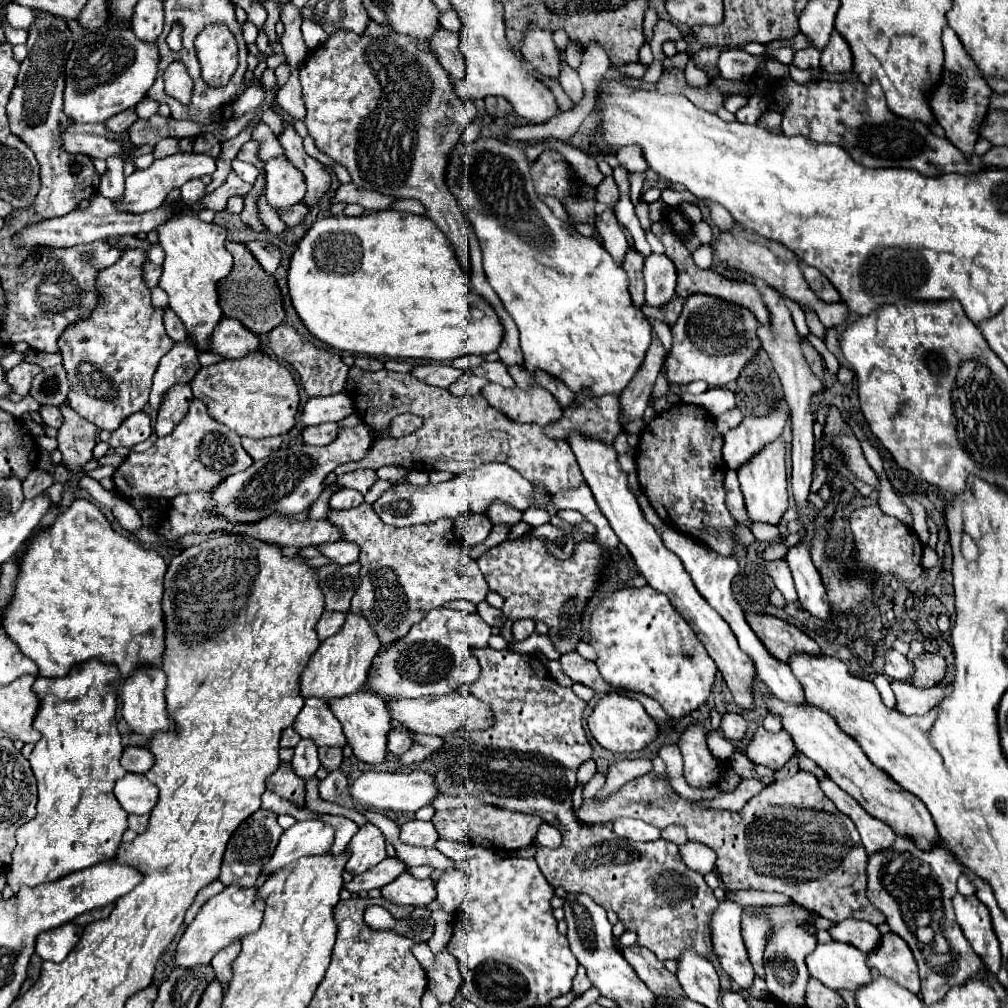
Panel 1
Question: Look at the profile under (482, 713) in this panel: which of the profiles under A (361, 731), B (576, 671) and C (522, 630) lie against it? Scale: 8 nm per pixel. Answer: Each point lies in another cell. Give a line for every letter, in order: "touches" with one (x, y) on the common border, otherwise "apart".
A: touches (389, 714)
B: apart
C: apart

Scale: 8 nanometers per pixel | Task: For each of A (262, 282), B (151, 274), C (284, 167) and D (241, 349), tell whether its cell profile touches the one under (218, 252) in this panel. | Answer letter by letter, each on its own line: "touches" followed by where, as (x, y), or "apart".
A: touches (223, 278)
B: touches (160, 275)
C: apart
D: touches (212, 333)

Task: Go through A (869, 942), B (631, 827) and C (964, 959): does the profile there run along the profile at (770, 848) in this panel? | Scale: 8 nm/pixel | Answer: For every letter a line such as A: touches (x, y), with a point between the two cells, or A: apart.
A: touches (858, 918)
B: touches (637, 819)
C: touches (866, 895)

